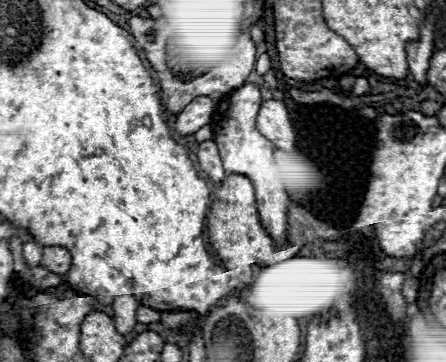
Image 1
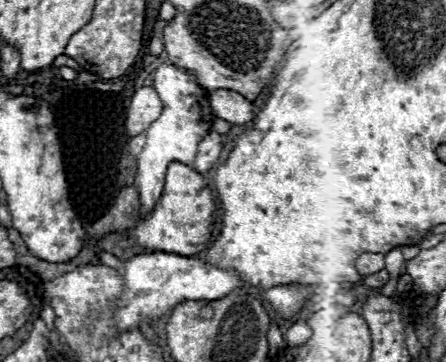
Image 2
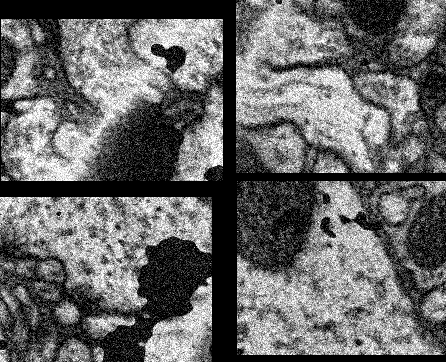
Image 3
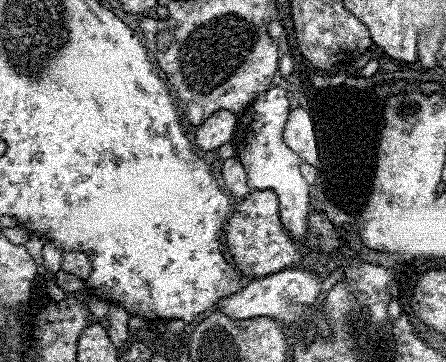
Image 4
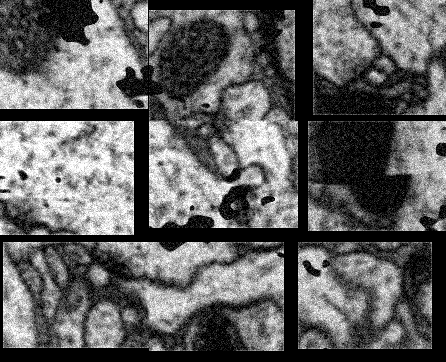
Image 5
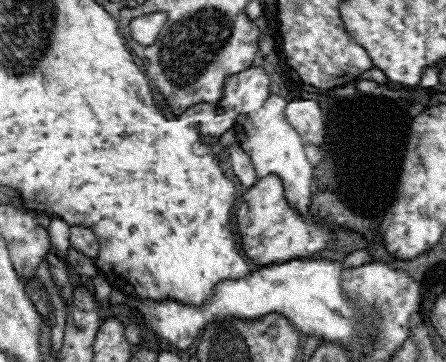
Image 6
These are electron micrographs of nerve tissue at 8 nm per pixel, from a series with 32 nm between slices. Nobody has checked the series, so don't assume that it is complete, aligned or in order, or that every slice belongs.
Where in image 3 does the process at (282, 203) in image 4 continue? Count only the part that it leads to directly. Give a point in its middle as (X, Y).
(27, 157)

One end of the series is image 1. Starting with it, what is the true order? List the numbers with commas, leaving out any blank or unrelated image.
1, 4, 2, 6, 5, 3

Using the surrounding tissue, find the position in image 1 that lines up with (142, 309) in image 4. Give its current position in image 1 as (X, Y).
(153, 299)

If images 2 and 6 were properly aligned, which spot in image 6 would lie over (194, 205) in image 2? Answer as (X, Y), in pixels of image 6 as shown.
(253, 216)

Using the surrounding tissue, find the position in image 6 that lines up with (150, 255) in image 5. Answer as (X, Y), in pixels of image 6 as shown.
(164, 264)

